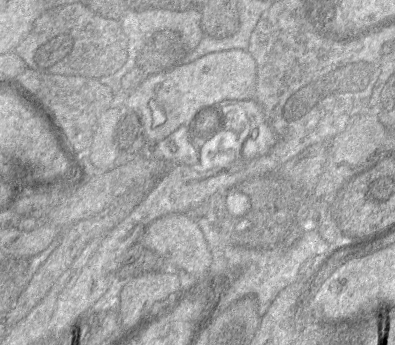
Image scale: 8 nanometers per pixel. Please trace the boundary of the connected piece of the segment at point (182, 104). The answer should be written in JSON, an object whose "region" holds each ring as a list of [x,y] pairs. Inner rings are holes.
{"region":[[[231,49],[206,54],[187,64],[179,64],[173,68],[147,76],[142,83],[129,92],[124,106],[142,115],[147,141],[160,141],[171,135],[182,125],[190,125],[194,117],[198,118],[203,111],[224,100],[255,99],[257,67],[253,56],[242,49]]]}

